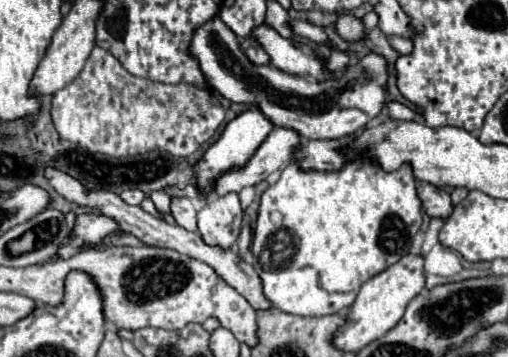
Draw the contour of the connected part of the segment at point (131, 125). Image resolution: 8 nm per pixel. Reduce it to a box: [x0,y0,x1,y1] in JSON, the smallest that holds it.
[50,47,224,157]

